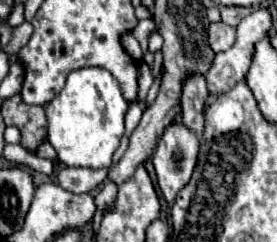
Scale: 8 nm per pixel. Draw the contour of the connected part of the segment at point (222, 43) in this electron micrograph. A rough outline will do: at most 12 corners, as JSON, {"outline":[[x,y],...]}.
{"outline":[[224,22],[210,24],[208,44],[214,52],[228,50],[236,30]]}

